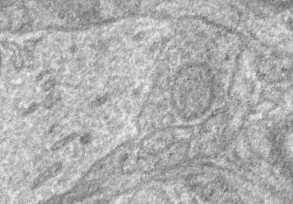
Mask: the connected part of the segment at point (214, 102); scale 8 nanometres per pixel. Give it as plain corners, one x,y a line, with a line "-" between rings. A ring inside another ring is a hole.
188,17
175,21
175,32
164,44
158,59
154,87
138,117
138,136
97,162
82,179
82,185
119,172
123,158
154,132
174,127
198,128
215,113
225,111
238,57
245,46
244,39
202,18

